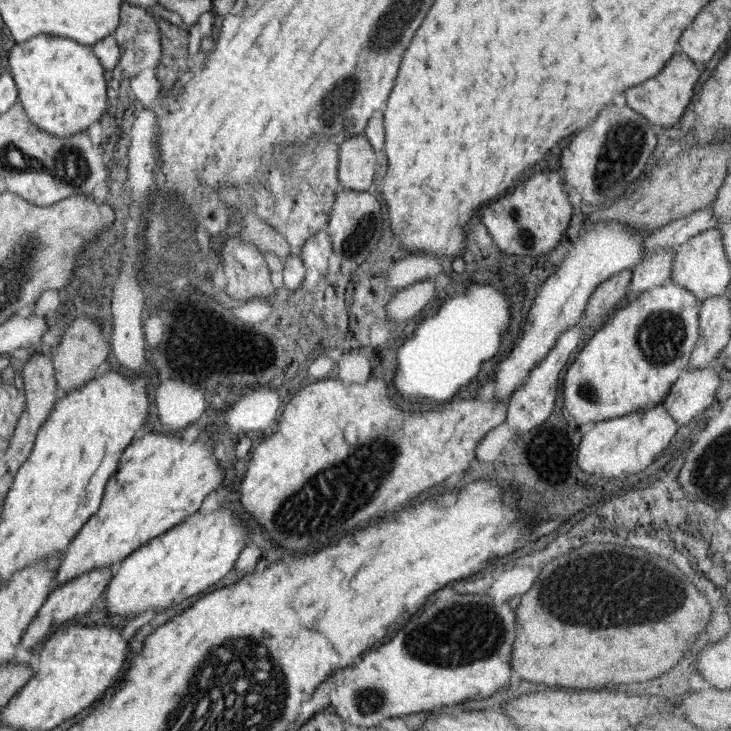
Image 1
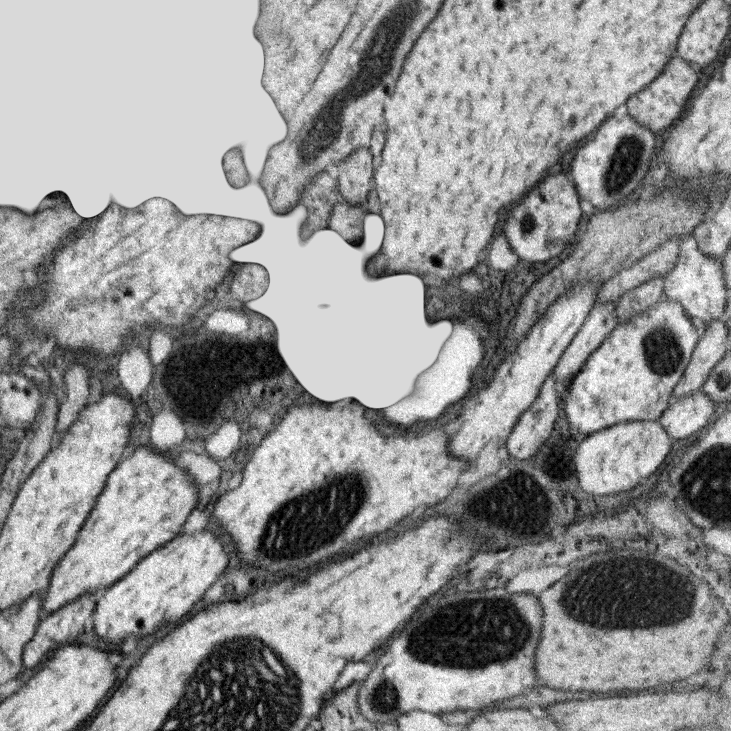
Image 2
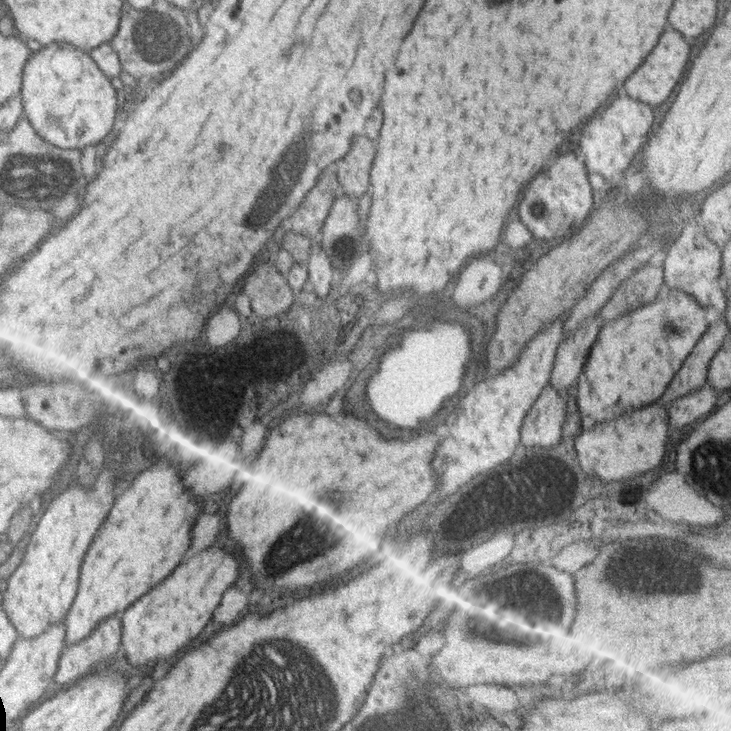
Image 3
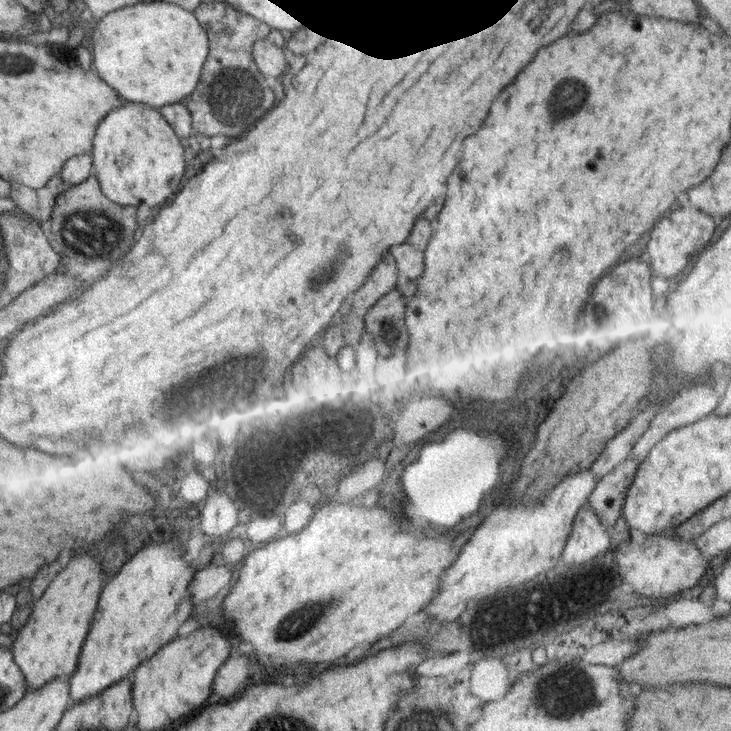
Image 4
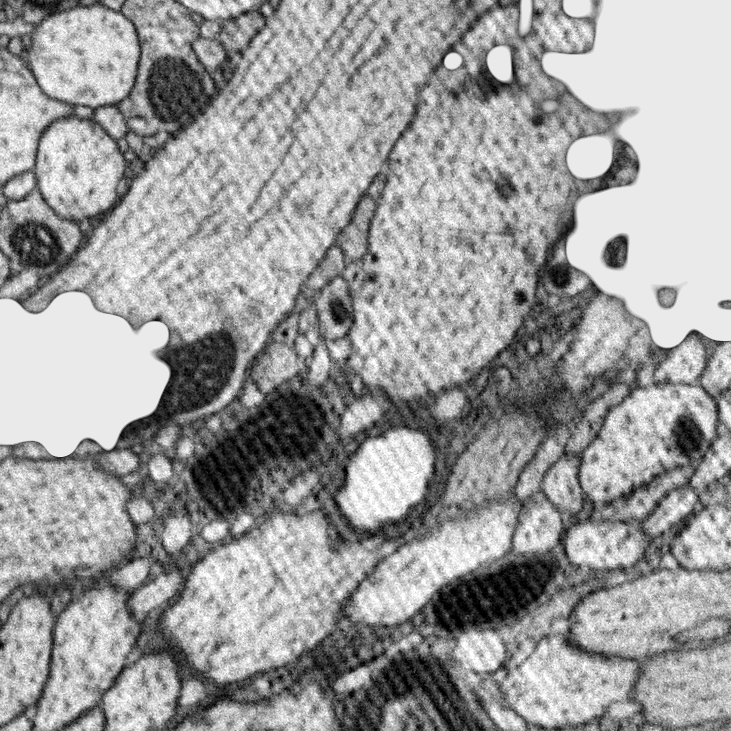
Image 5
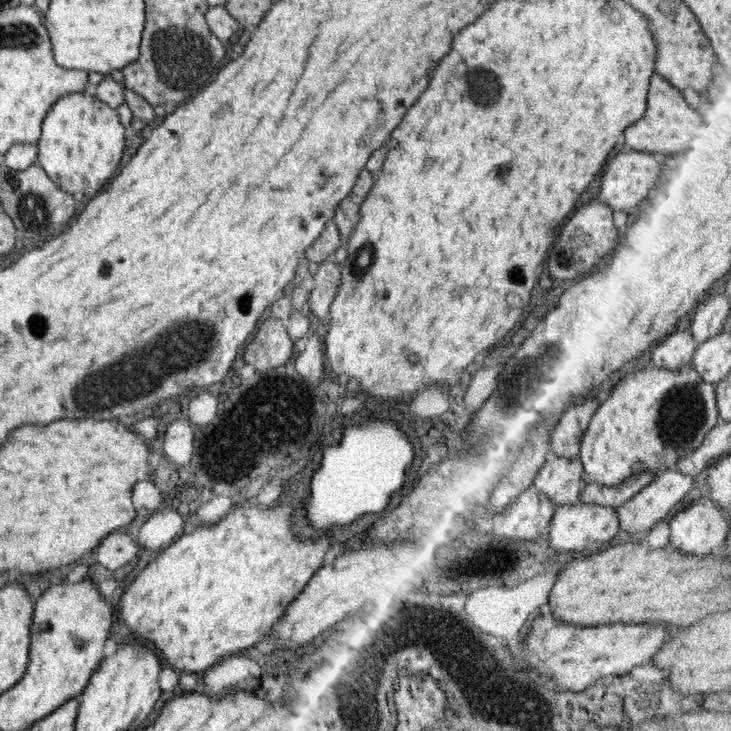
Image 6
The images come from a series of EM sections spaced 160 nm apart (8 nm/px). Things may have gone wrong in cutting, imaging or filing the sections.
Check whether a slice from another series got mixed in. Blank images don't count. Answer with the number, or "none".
none

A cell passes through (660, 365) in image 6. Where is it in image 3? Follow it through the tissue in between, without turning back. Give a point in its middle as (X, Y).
(693, 264)

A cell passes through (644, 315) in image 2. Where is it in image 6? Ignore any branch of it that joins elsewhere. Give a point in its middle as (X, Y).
(655, 417)

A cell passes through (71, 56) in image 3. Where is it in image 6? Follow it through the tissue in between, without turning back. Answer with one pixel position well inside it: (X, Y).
(82, 141)

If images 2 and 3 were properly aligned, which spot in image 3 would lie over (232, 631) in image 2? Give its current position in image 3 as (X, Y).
(263, 624)

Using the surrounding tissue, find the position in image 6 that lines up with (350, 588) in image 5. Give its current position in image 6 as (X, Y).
(335, 560)

